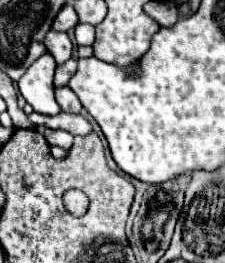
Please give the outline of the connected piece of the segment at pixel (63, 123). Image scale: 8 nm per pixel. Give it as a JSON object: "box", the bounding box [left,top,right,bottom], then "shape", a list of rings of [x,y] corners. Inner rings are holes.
{"box":[30,113,92,135],"shape":[[[32,113],[30,121],[34,127],[46,125],[50,129],[62,129],[72,135],[88,135],[92,131],[92,125],[82,115],[70,115],[70,113],[58,113],[56,117],[46,117],[40,113]]]}

